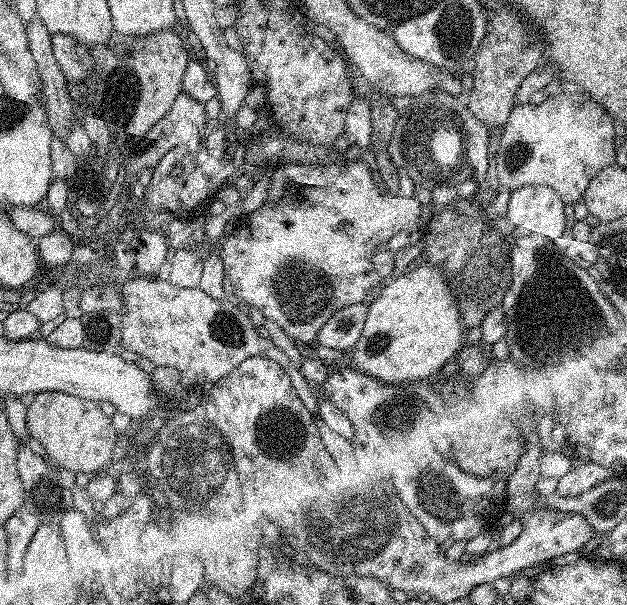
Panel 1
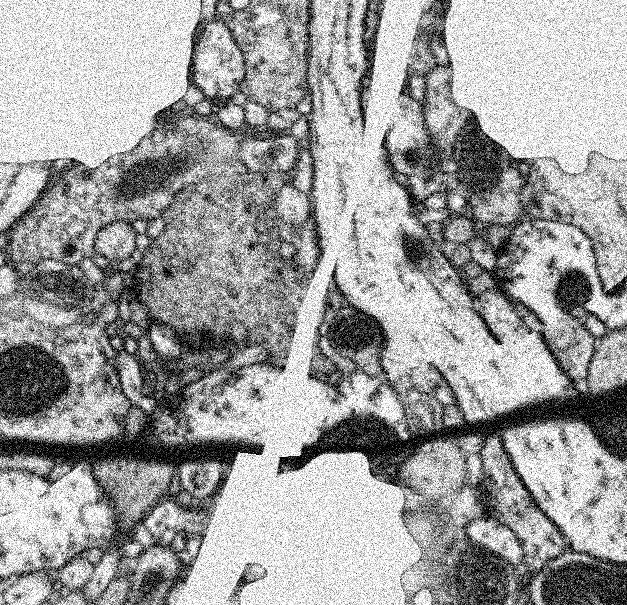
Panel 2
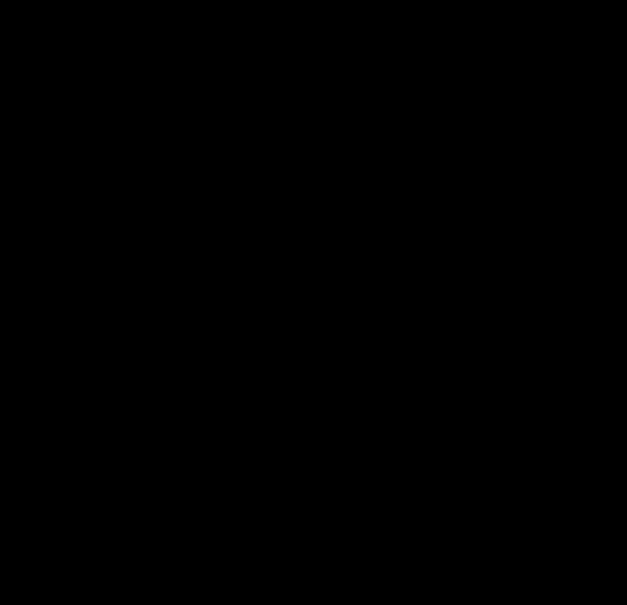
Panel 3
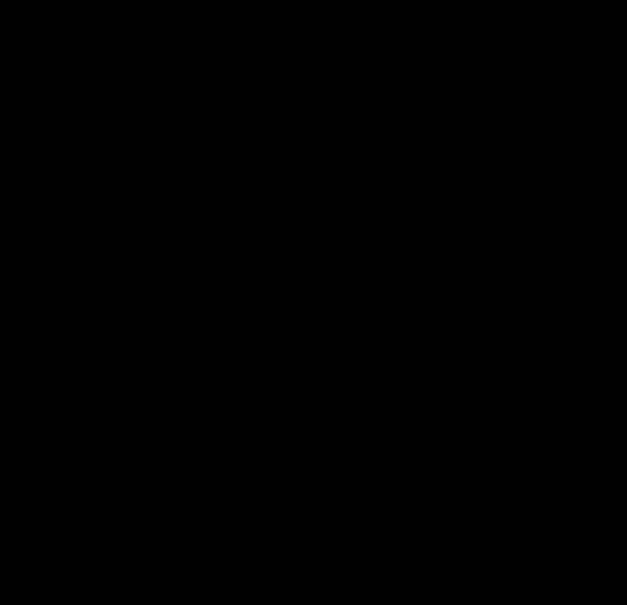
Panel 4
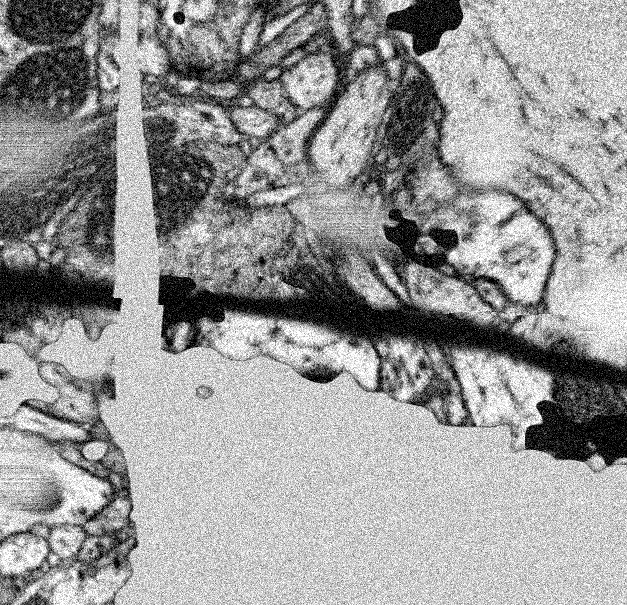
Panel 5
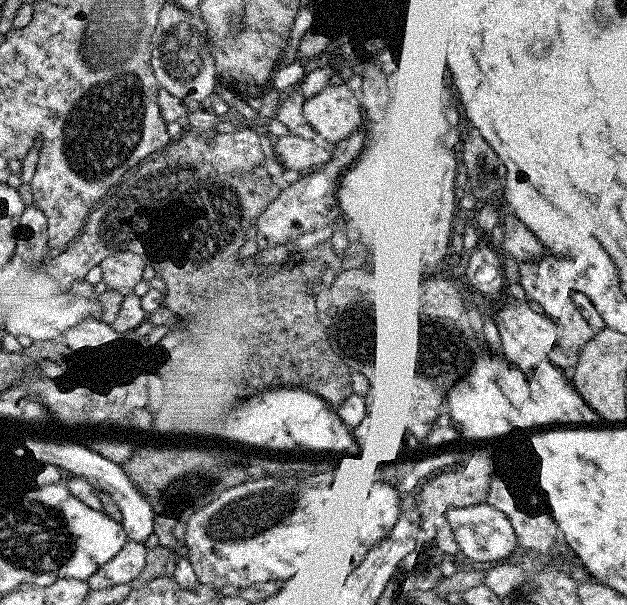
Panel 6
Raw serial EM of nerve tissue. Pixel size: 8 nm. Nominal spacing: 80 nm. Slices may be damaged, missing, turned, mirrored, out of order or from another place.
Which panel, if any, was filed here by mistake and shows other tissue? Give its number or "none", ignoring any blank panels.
1

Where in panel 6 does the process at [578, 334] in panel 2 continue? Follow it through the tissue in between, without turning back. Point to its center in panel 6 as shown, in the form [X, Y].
[528, 335]

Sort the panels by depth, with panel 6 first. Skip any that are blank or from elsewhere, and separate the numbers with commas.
6, 5, 2

